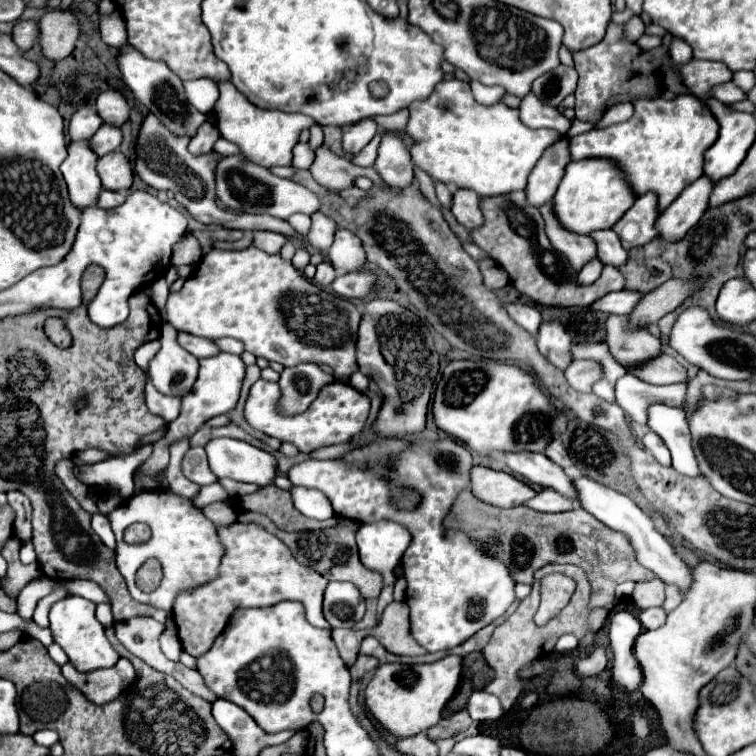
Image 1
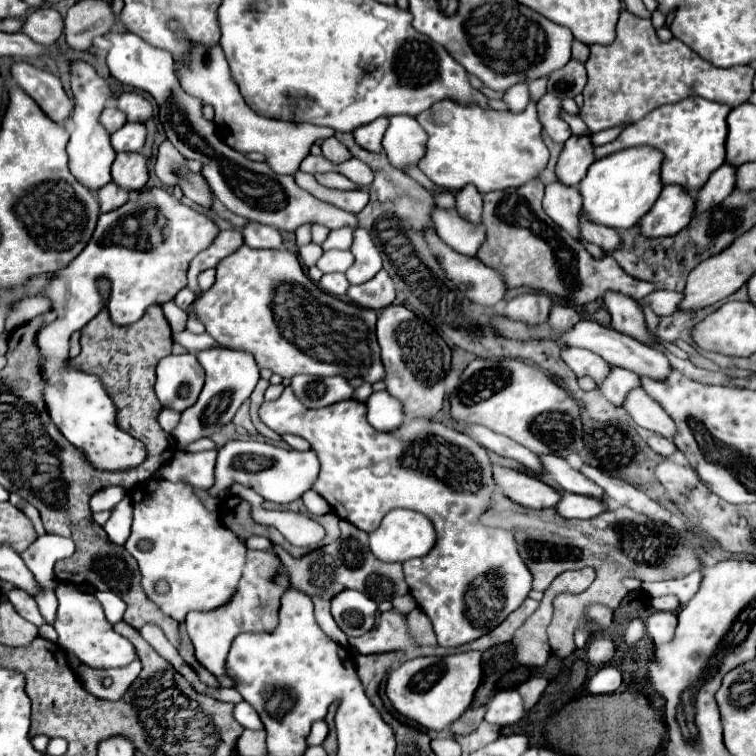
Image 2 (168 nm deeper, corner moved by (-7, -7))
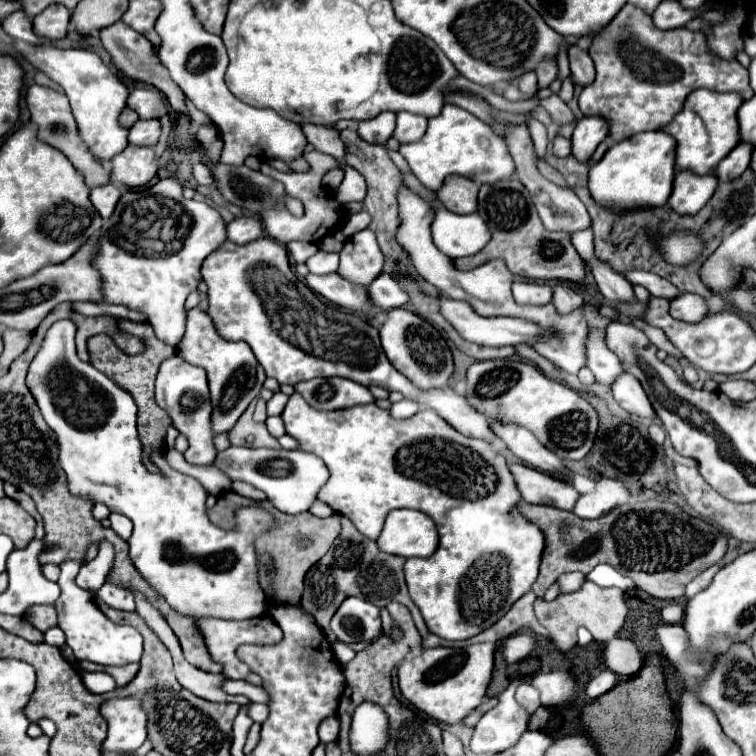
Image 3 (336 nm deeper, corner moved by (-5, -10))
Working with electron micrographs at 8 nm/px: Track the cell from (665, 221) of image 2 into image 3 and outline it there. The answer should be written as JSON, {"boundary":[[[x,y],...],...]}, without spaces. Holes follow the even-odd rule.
{"boundary":[[[677,172],[673,182],[673,192],[667,204],[679,216],[693,216],[713,196],[713,190],[717,188],[717,184],[719,182],[715,174],[697,176],[691,172]]]}

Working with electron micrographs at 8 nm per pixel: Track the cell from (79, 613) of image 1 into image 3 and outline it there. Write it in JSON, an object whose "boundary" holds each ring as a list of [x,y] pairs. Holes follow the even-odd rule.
{"boundary":[[[63,562],[61,576],[57,580],[61,588],[61,596],[55,602],[55,608],[59,616],[59,628],[67,636],[67,646],[73,650],[77,660],[89,660],[103,666],[125,666],[129,662],[139,662],[143,652],[141,634],[131,626],[117,626],[109,622],[109,618],[93,602],[93,596],[75,584],[79,568],[81,568],[79,562]]]}

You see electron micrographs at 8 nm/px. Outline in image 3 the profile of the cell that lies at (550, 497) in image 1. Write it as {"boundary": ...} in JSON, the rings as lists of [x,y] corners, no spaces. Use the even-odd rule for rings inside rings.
{"boundary":[[[601,478],[591,492],[579,496],[579,500],[573,508],[573,514],[577,514],[579,518],[585,518],[585,520],[593,520],[593,518],[599,518],[599,516],[607,514],[609,510],[625,504],[627,496],[629,496],[629,492],[619,480]]]}

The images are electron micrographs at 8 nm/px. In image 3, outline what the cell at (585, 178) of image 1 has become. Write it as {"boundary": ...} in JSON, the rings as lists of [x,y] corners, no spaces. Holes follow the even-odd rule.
{"boundary":[[[641,132],[625,142],[613,144],[605,156],[589,170],[589,194],[613,214],[629,214],[643,208],[667,204],[675,176],[675,140],[665,132]]]}

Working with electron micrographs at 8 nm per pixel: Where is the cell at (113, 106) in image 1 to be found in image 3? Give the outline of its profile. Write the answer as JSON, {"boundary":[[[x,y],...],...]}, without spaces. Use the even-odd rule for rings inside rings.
{"boundary":[[[137,88],[129,94],[127,106],[139,114],[139,118],[161,118],[167,114],[165,98],[159,90]]]}

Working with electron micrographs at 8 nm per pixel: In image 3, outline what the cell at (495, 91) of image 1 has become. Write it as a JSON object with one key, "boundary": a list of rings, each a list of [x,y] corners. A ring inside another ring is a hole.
{"boundary":[[[535,72],[533,74],[523,74],[521,80],[517,82],[517,88],[525,94],[525,98],[533,98],[537,92],[537,78]]]}

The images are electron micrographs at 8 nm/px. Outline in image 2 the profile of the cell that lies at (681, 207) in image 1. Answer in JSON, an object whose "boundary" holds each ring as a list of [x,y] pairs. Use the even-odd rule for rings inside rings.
{"boundary":[[[723,163],[719,169],[711,173],[709,181],[697,193],[695,215],[711,209],[713,205],[719,205],[735,189],[735,171],[737,169],[733,165]]]}

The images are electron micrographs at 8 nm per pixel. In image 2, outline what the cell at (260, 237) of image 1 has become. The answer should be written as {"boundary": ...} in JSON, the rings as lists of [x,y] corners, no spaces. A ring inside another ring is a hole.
{"boundary":[[[247,223],[243,227],[243,239],[245,245],[253,247],[253,249],[279,249],[283,239],[281,233],[275,227],[263,227],[259,223]]]}

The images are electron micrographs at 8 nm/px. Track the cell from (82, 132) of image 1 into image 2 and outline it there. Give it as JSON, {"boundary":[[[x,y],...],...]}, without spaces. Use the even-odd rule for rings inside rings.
{"boundary":[[[107,107],[107,109],[101,113],[101,123],[105,125],[107,131],[115,133],[117,129],[121,129],[121,127],[127,123],[127,117],[125,117],[117,107]]]}

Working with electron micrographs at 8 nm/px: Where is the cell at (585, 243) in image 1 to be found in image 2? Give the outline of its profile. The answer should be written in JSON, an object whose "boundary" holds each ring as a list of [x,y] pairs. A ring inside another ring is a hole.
{"boundary":[[[559,181],[545,185],[545,199],[543,199],[545,213],[575,239],[581,239],[579,219],[577,219],[581,205],[583,205],[583,199],[575,185],[567,187]]]}

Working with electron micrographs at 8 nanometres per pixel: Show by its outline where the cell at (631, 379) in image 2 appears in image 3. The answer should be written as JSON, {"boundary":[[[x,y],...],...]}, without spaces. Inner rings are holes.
{"boundary":[[[591,330],[587,336],[587,368],[593,372],[595,380],[605,386],[613,386],[623,372],[617,356],[605,346],[605,334],[601,330]]]}

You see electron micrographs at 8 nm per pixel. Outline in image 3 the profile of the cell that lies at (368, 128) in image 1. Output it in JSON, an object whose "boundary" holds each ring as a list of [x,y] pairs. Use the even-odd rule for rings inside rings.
{"boundary":[[[385,112],[385,114],[379,114],[373,120],[361,122],[357,126],[357,134],[365,142],[385,144],[391,138],[391,134],[393,134],[393,126],[395,126],[395,114],[393,112]]]}

